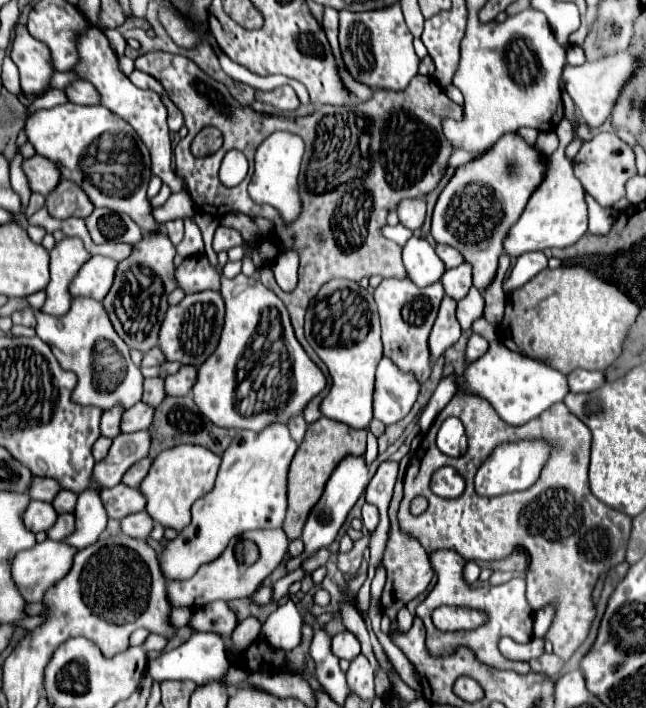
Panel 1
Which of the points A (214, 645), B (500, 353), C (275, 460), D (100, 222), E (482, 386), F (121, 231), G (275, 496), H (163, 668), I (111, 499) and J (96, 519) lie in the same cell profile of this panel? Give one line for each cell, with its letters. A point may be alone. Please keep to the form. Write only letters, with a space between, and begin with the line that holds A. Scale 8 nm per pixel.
A H
B E
C G
D F
I
J

